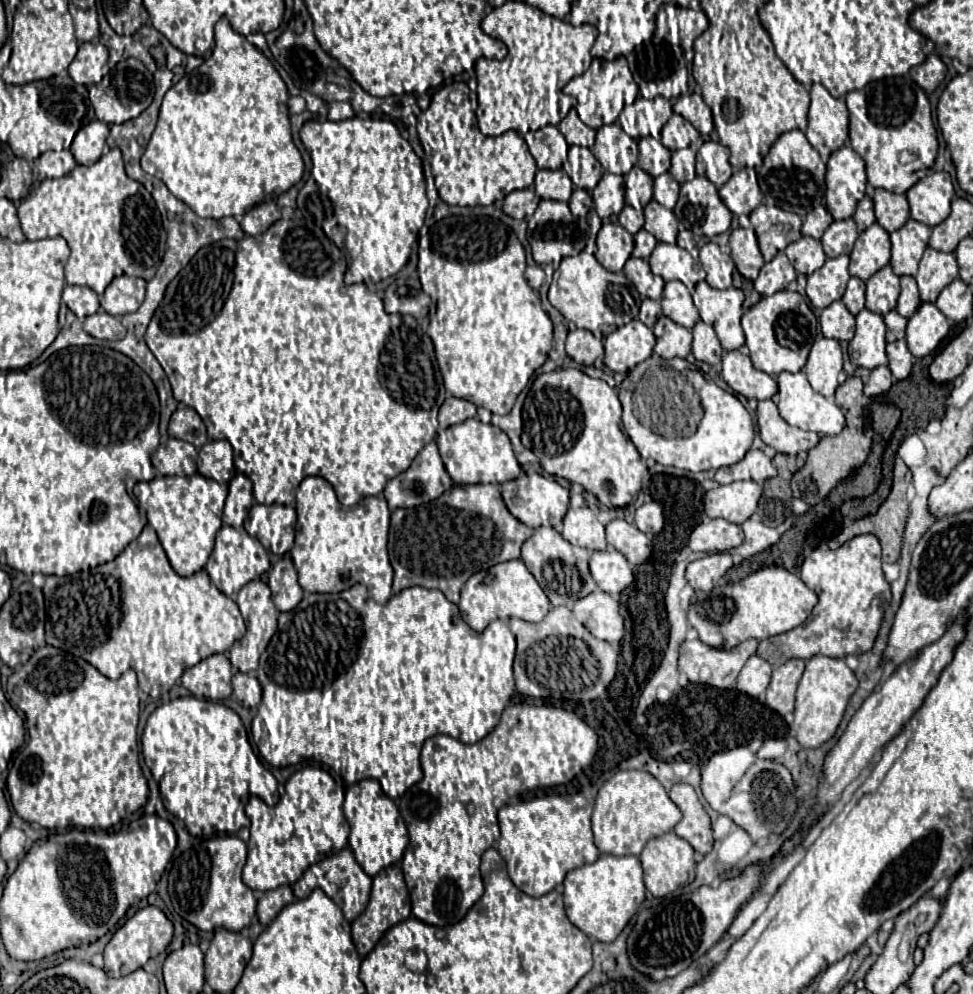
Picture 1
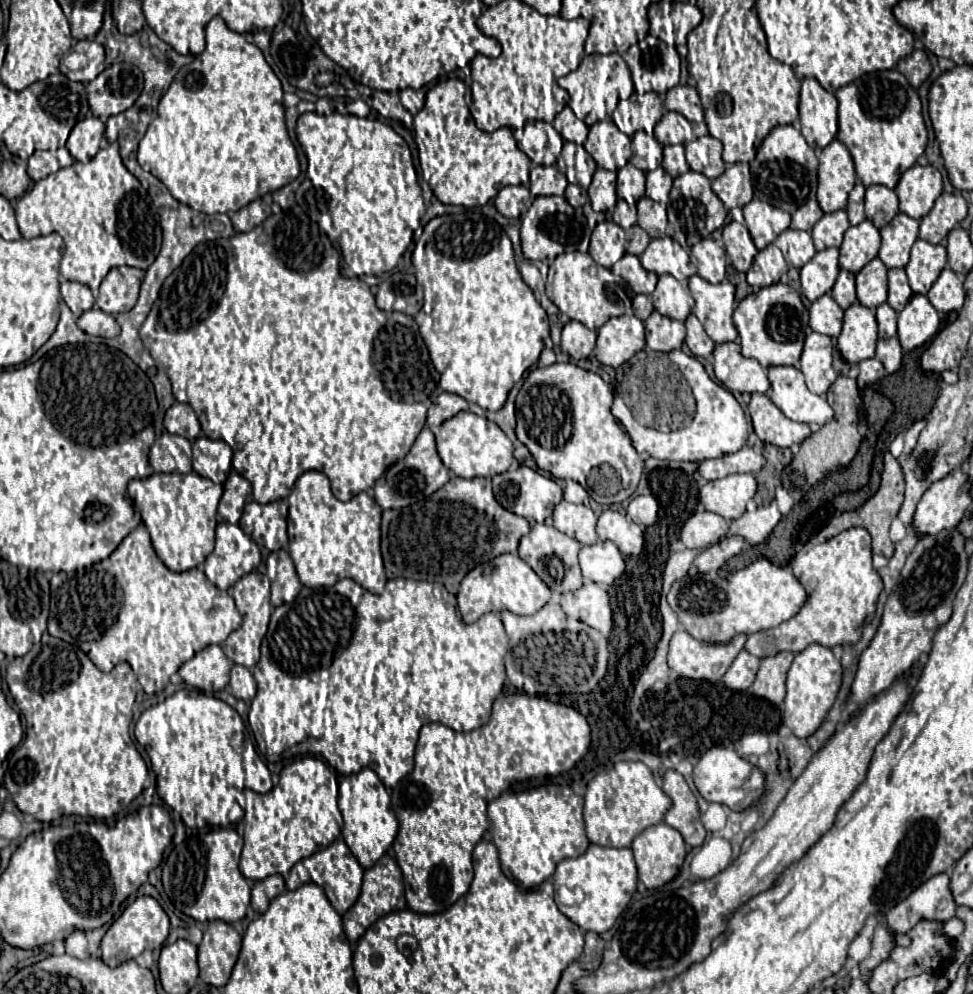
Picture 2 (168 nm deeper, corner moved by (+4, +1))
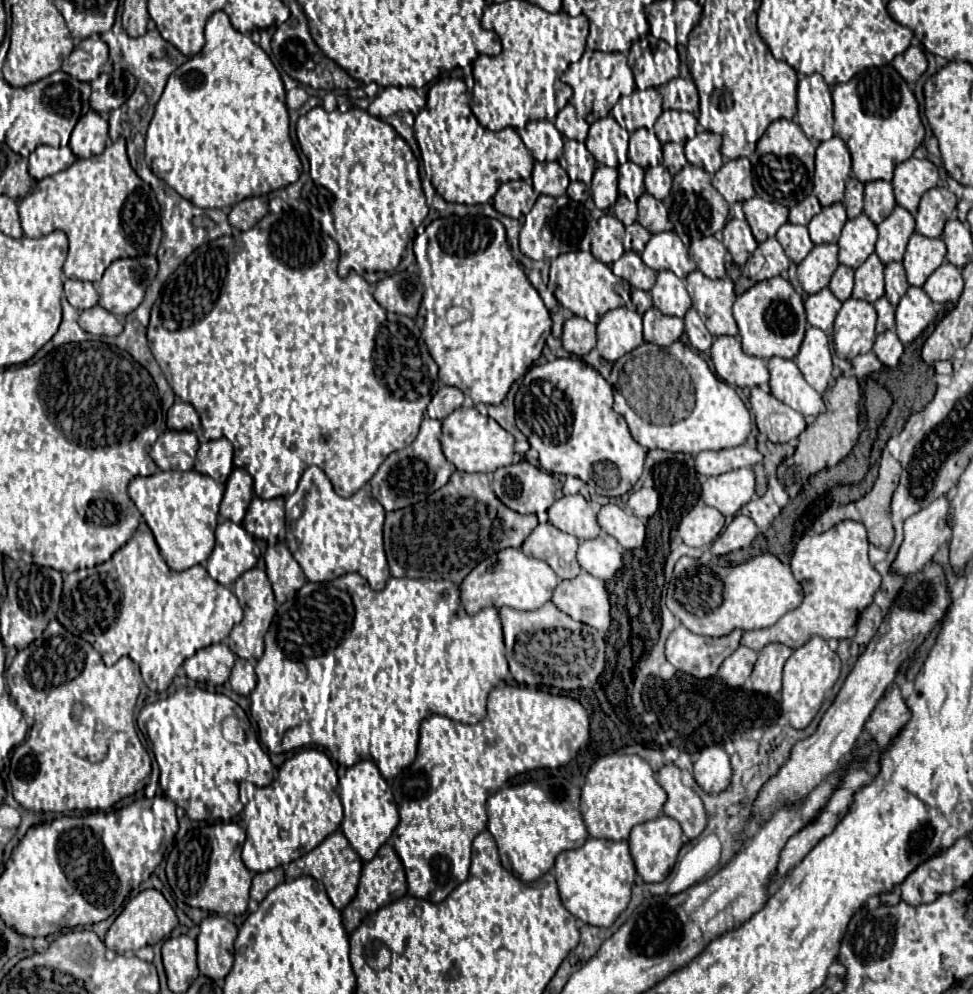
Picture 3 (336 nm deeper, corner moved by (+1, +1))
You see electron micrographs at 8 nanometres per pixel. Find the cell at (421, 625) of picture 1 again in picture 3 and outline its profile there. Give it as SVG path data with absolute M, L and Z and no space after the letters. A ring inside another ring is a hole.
M345 574L337 580L313 584L307 582L301 592L293 598L293 602L285 602L277 608L277 614L271 622L269 632L265 634L265 654L255 666L257 672L257 686L251 692L251 718L257 722L259 738L269 752L281 754L297 748L317 746L325 748L329 756L349 768L361 760L373 760L383 778L395 778L403 768L407 768L417 754L417 740L419 740L419 726L429 714L443 714L455 722L463 724L477 724L487 716L487 696L489 692L503 682L507 676L507 660L505 660L505 644L503 644L503 628L495 608L485 608L475 616L467 616L461 602L459 602L459 588L451 582L433 582L433 580L411 580L411 578L391 578L381 592L369 588L367 580L359 574Z

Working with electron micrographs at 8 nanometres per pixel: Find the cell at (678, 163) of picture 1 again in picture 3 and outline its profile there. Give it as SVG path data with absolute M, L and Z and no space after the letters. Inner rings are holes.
M673 142L665 144L663 146L663 164L665 164L665 168L669 168L669 172L673 172L673 176L677 172L681 172L681 168L687 164L683 146L681 144L673 144Z

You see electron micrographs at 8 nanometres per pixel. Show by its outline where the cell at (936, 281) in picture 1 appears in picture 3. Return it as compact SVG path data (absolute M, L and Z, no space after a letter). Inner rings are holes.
M913 234L903 258L909 284L923 286L925 280L943 264L945 254L947 250L941 238L925 238L921 234Z

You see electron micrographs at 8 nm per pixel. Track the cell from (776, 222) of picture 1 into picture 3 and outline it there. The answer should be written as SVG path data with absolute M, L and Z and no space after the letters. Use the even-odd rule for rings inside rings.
M759 196L745 200L743 212L757 242L765 242L767 238L775 236L775 232L787 222L789 216L789 210L785 206L767 202Z

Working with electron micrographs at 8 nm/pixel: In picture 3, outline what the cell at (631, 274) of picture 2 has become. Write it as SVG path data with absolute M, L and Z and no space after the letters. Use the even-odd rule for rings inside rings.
M625 252L617 262L611 264L611 270L617 276L625 278L633 288L649 292L655 286L657 272L653 268L645 266L637 252Z

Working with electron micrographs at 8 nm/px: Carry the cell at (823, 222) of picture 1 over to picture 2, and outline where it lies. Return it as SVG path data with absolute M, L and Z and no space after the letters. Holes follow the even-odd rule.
M810 200L810 202L806 202L802 208L798 208L798 210L792 214L792 224L790 224L790 228L810 232L812 226L822 218L822 214L824 214L824 212L820 210L818 202L816 202L816 200Z

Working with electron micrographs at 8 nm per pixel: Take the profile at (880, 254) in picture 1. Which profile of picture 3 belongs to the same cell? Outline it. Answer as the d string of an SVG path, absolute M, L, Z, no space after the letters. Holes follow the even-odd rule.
M865 216L847 220L839 238L839 262L849 268L859 268L873 252L877 242L877 226Z

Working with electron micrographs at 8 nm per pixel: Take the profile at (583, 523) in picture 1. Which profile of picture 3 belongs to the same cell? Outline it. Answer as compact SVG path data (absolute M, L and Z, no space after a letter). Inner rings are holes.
M581 494L563 496L549 508L549 522L559 530L577 536L579 540L591 540L601 534L595 512Z

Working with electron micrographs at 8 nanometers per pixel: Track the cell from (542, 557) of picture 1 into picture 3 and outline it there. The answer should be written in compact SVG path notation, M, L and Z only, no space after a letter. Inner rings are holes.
M551 522L539 524L521 546L523 554L545 560L561 580L571 580L581 574L575 558L577 548L577 538L561 532Z

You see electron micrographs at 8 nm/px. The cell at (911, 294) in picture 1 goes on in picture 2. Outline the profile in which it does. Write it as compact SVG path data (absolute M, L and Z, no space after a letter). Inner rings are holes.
M890 268L888 270L888 304L896 312L902 312L910 296L912 296L912 290L910 290L906 272L902 268Z

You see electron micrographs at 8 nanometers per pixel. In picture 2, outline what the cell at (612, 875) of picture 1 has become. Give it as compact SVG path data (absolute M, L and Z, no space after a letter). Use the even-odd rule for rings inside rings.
M590 844L582 856L564 858L558 862L554 872L555 899L560 912L582 930L602 934L614 926L616 918L630 902L632 894L636 892L636 882L636 864L630 848L606 848Z

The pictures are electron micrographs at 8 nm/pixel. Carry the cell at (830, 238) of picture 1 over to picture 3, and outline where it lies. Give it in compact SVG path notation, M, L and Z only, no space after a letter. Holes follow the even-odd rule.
M841 202L823 208L821 216L815 216L807 224L813 244L837 242L839 236L841 236L843 226L845 226L845 222L847 222L847 214L845 214L845 206Z

